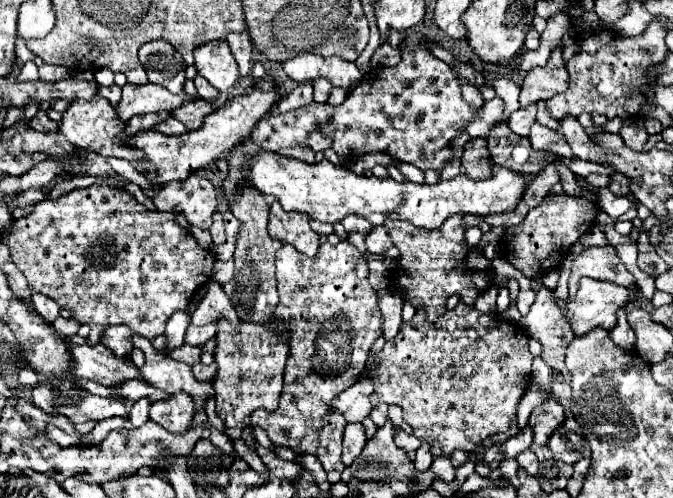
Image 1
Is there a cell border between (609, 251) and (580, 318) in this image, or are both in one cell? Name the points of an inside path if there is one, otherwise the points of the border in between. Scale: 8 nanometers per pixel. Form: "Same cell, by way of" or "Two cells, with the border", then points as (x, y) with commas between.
Two cells, with the border (569, 300), (576, 297), (580, 279), (584, 277), (614, 282), (626, 287), (631, 287), (635, 284)

